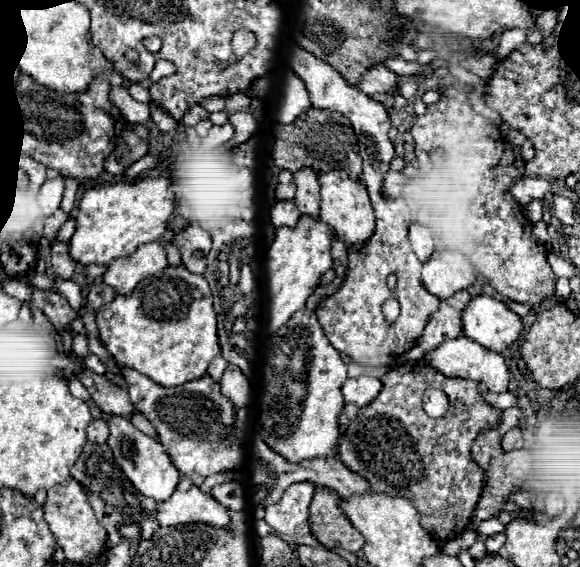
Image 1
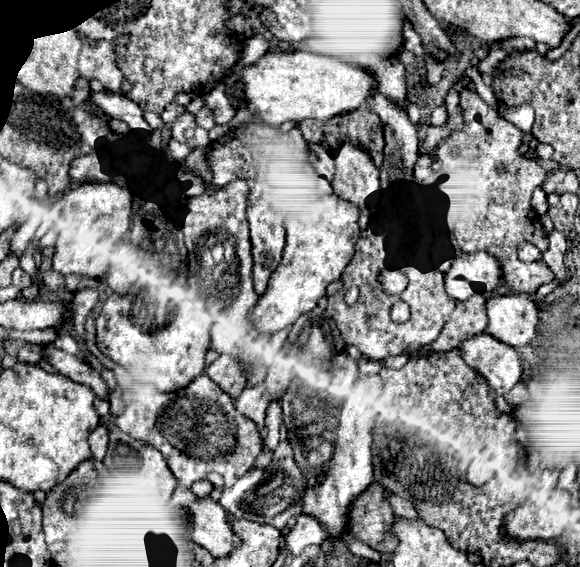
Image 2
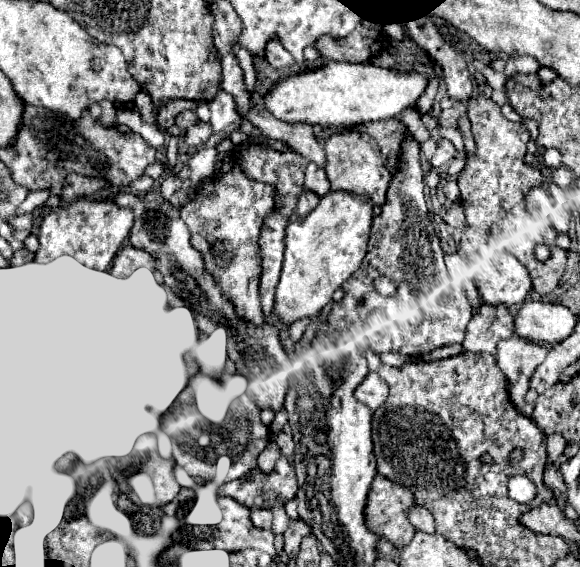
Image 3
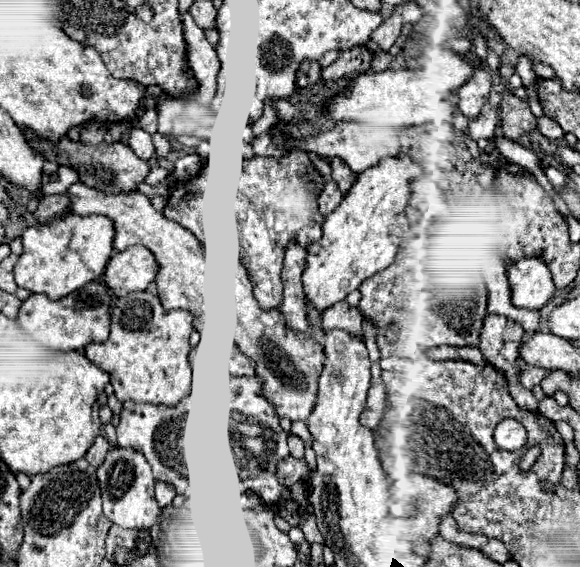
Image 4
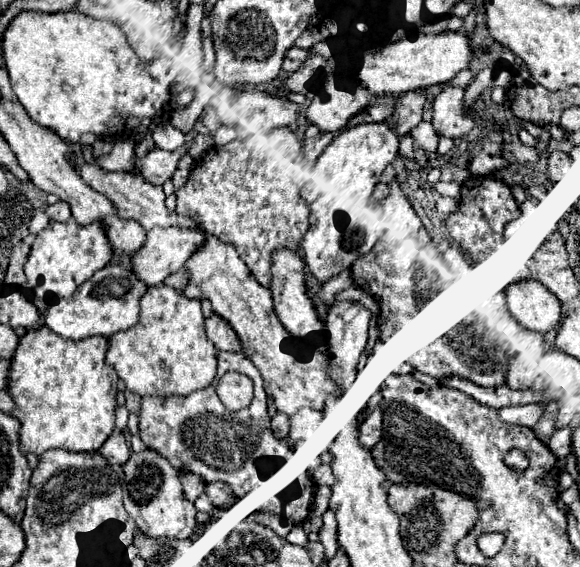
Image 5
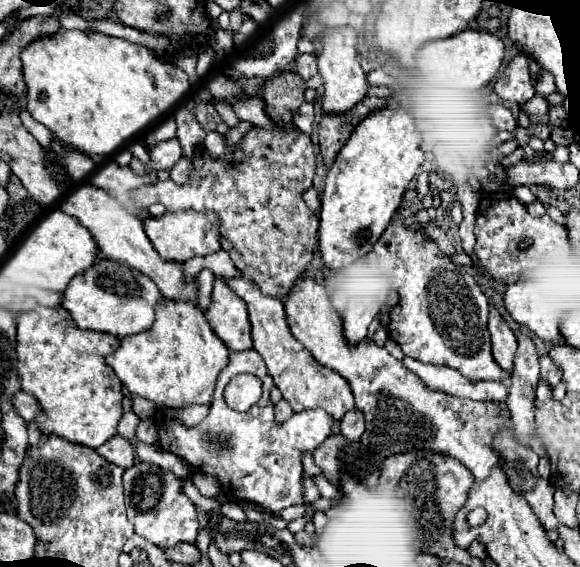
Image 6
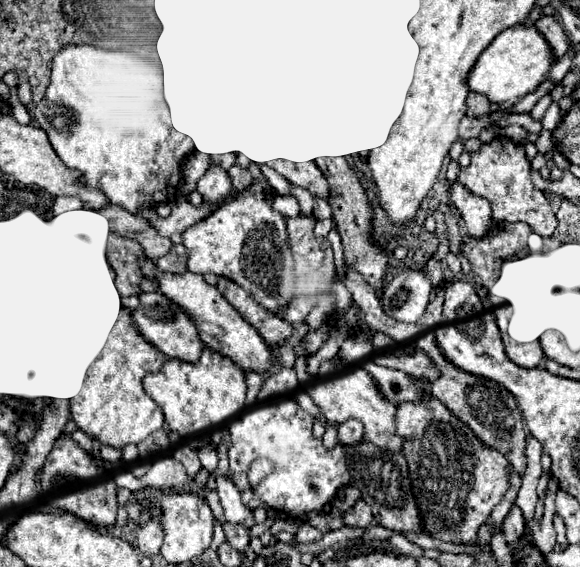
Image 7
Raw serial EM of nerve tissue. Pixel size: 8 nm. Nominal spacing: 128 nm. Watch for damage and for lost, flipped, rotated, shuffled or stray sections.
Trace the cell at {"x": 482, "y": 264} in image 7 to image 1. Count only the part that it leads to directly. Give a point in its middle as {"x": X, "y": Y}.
{"x": 481, "y": 219}

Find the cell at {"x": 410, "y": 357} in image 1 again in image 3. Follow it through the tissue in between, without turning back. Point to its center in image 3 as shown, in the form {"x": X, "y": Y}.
{"x": 491, "y": 325}

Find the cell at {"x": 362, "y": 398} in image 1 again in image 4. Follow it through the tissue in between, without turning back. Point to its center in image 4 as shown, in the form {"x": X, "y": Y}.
{"x": 376, "y": 400}

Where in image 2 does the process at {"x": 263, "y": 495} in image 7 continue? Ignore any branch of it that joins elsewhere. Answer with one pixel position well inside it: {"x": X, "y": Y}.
{"x": 202, "y": 434}

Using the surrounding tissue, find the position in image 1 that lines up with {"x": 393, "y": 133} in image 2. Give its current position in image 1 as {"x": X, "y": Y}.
{"x": 374, "y": 136}

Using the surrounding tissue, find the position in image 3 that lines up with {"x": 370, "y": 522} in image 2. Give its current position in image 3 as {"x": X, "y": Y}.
{"x": 367, "y": 515}

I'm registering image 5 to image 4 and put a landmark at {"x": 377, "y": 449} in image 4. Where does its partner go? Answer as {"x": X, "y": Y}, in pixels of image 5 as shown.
{"x": 378, "y": 454}

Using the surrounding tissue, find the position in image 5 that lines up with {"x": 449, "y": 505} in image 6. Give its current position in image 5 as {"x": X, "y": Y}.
{"x": 471, "y": 526}

